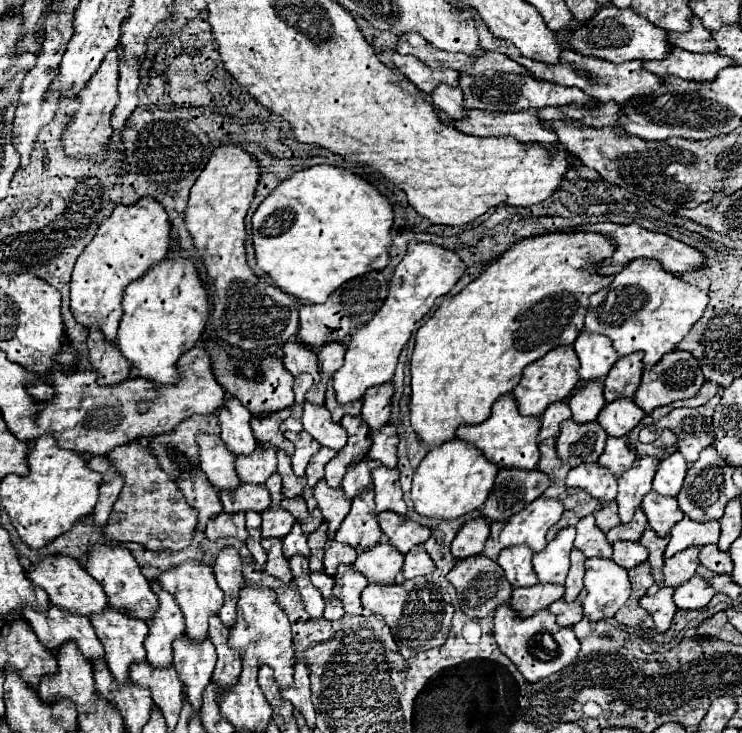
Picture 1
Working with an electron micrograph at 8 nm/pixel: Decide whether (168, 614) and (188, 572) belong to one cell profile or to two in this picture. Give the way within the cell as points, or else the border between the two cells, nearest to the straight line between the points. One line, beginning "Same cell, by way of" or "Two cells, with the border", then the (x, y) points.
Two cells, with the border (157, 581), (160, 584), (161, 591), (169, 592), (169, 595), (176, 599), (185, 618), (185, 635)

